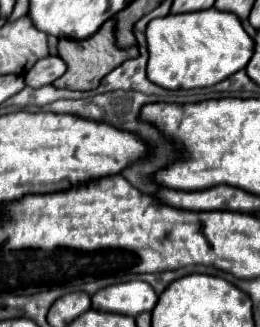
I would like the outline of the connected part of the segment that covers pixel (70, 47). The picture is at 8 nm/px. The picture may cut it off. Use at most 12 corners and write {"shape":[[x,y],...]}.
{"shape":[[114,20],[86,40],[60,38],[56,88],[96,90],[138,48],[116,48]]}

